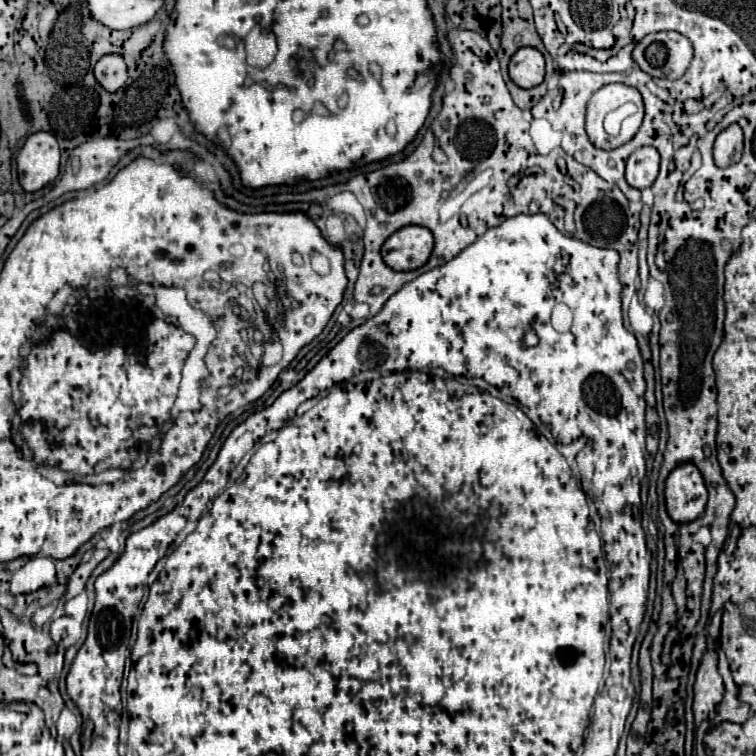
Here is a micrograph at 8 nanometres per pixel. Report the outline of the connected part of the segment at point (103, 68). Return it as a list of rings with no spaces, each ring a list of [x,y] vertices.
[[[116,54],[102,56],[94,66],[94,78],[96,82],[100,82],[100,86],[104,86],[104,90],[118,92],[128,80],[128,72],[122,56]]]

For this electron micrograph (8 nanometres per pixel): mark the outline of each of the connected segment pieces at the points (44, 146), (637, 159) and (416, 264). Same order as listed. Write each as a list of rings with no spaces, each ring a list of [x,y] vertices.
[[[36,132],[28,136],[16,158],[18,180],[26,192],[48,186],[58,176],[60,148],[52,134]]]
[[[652,146],[638,148],[626,162],[626,180],[630,186],[642,190],[654,184],[658,176],[660,166],[660,154]]]
[[[406,226],[384,242],[380,254],[392,270],[416,270],[430,258],[432,246],[434,238],[428,228]]]

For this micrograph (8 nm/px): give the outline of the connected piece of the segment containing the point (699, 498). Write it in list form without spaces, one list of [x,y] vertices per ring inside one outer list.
[[[680,464],[666,478],[666,510],[676,524],[692,522],[702,516],[708,492],[702,474],[694,464]]]

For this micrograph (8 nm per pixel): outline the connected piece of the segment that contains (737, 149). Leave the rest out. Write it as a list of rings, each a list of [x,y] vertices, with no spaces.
[[[730,124],[724,128],[714,142],[714,162],[720,168],[736,164],[742,156],[742,128],[738,124]]]

